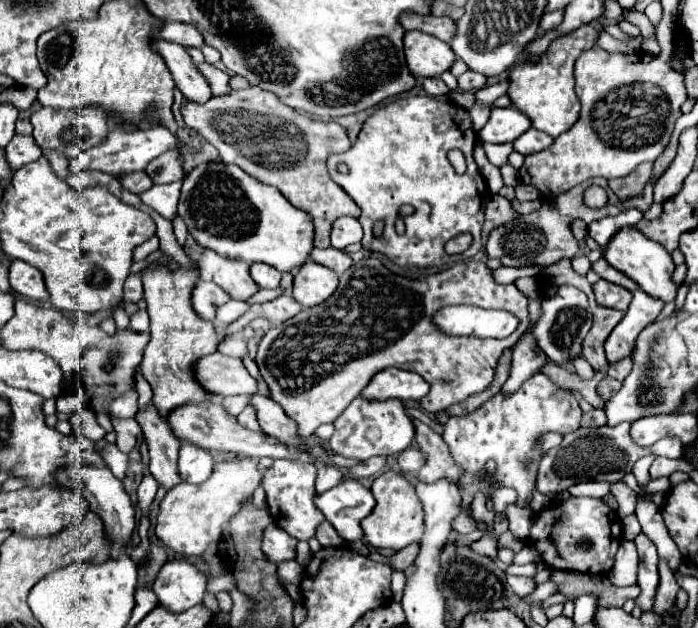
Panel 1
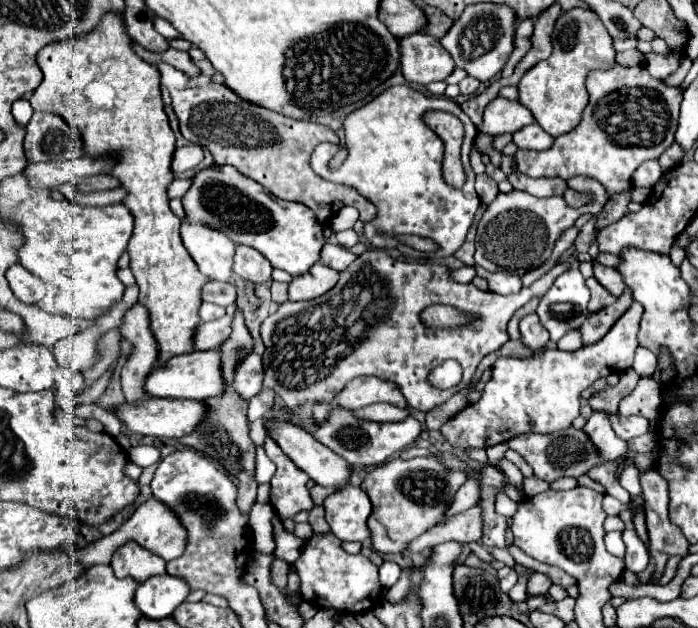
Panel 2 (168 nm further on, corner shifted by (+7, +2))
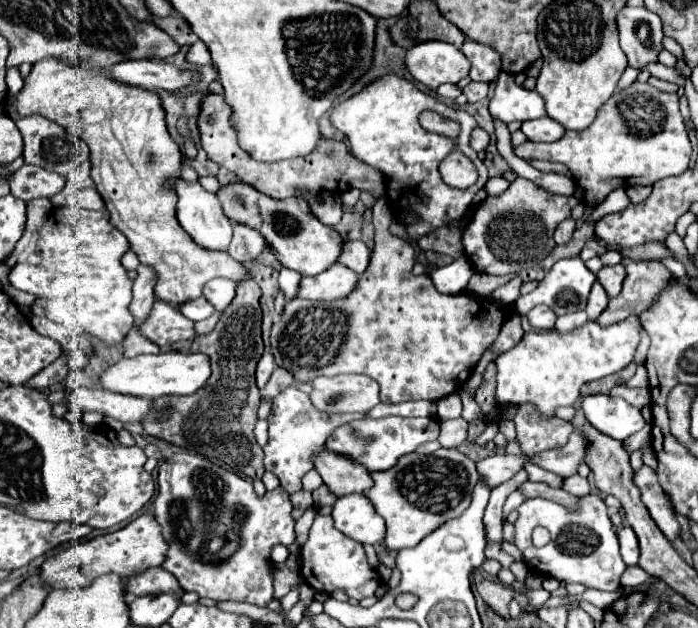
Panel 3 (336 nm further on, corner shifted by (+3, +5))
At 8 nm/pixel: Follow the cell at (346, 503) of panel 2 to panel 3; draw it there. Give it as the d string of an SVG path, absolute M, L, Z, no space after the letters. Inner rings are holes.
M365 495L339 497L333 507L333 521L343 535L363 545L375 545L385 539L385 521L367 503Z

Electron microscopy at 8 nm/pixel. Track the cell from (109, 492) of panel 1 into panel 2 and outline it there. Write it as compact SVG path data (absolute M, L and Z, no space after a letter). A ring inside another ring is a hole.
M133 540L119 546L111 558L111 568L117 578L133 576L137 582L145 582L155 574L165 574L165 564L163 558L147 552Z

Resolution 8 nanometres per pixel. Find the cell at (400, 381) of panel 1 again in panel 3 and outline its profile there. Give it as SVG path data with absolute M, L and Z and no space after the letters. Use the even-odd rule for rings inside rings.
M367 375L317 377L311 391L311 403L321 413L367 413L379 399L379 385Z

